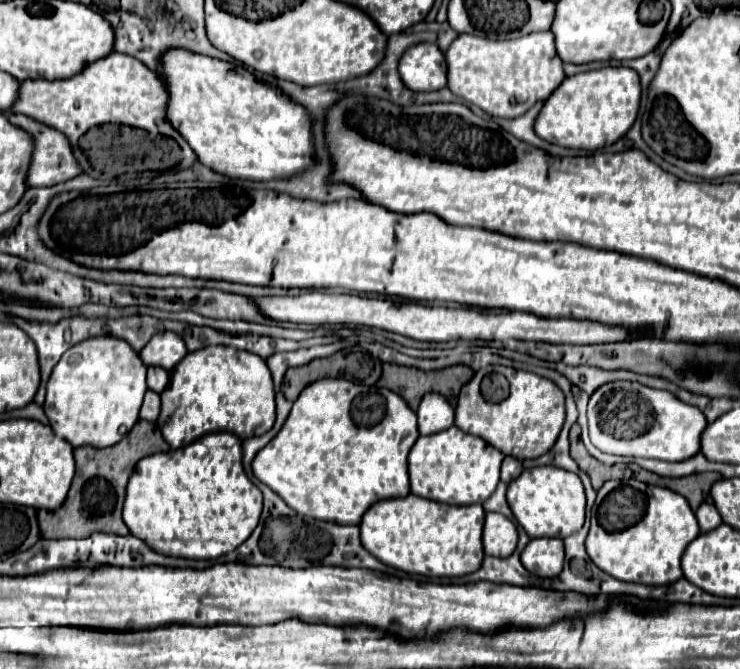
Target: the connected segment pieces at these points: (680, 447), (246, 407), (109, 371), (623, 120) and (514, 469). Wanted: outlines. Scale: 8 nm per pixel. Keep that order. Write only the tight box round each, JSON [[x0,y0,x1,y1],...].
[[588,381,708,463],[158,345,274,449],[44,337,146,447],[536,67,640,149],[502,457,522,483]]

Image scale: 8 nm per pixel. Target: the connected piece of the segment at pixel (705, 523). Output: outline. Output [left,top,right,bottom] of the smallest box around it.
[696,503,722,533]

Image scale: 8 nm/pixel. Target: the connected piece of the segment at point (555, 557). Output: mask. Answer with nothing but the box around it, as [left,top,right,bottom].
[520,539,564,577]

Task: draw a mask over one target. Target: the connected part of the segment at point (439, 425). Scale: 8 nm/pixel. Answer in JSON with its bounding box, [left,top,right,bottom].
[418,393,454,435]

